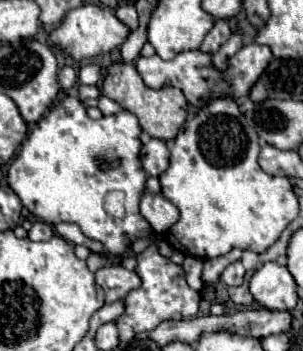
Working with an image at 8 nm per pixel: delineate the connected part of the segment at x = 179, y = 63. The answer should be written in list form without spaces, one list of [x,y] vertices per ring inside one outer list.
[[[250,42],[246,46],[242,46],[238,50],[236,56],[232,56],[228,60],[228,70],[226,72],[218,72],[212,66],[212,56],[204,54],[200,50],[190,50],[190,52],[180,52],[174,60],[164,62],[160,56],[150,56],[150,58],[138,58],[136,60],[136,70],[142,76],[144,84],[148,88],[158,90],[160,86],[174,86],[180,88],[186,96],[186,100],[192,106],[202,108],[208,100],[212,100],[214,96],[222,96],[228,94],[234,100],[238,100],[238,104],[242,104],[246,100],[246,88],[250,88],[250,84],[254,84],[254,80],[258,80],[258,76],[264,72],[264,68],[268,66],[268,62],[272,60],[272,52],[268,46],[264,44],[256,44]]]

